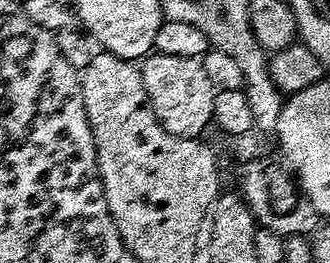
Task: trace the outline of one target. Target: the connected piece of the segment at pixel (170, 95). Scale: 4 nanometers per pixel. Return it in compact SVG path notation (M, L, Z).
M155 50L136 65L139 82L143 82L143 94L151 102L151 110L171 130L180 136L200 137L213 118L214 91L205 64L200 60L182 58L179 54L167 54Z

